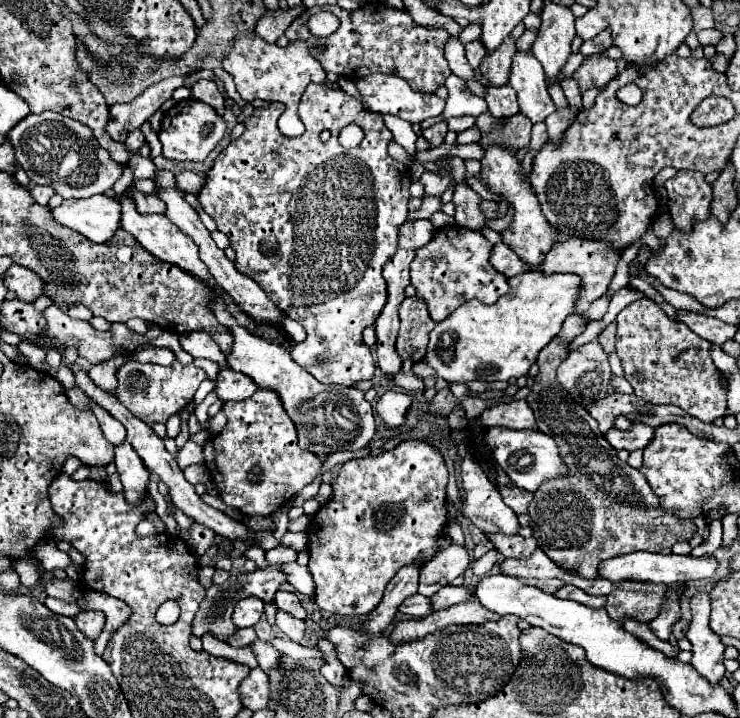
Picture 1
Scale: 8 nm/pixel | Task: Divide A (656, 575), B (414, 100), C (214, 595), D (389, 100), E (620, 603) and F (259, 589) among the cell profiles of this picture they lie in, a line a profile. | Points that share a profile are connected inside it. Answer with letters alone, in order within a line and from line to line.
A
B D
C F
E

